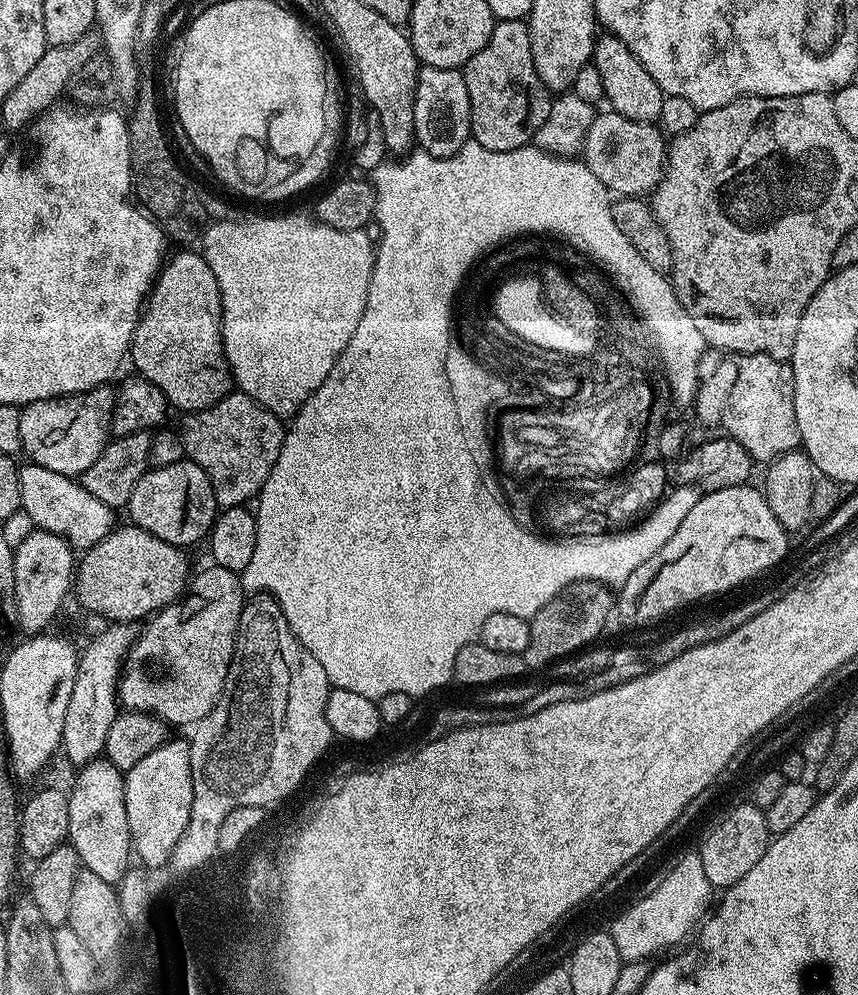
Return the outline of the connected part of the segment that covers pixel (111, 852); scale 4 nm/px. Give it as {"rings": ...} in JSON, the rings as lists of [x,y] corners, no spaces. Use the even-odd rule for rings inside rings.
{"rings":[[[97,758],[77,772],[79,774],[68,795],[69,843],[79,854],[81,865],[88,872],[97,874],[102,881],[119,883],[128,871],[132,858],[123,773],[106,758]]]}

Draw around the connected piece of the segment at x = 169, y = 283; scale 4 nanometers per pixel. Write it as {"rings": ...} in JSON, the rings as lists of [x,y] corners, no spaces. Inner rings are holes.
{"rings":[[[199,251],[196,252],[176,252],[171,253],[170,258],[165,259],[159,276],[156,277],[151,292],[148,293],[148,299],[141,311],[140,321],[136,323],[136,329],[132,335],[132,347],[130,349],[130,364],[132,364],[137,373],[143,376],[154,386],[158,386],[158,390],[162,390],[162,394],[167,398],[169,405],[173,409],[181,408],[181,413],[201,412],[206,410],[211,404],[216,404],[222,396],[228,395],[230,391],[230,373],[228,370],[228,360],[222,354],[222,341],[220,338],[220,291],[218,290],[218,282],[213,278],[210,266],[204,261],[203,255]]]}

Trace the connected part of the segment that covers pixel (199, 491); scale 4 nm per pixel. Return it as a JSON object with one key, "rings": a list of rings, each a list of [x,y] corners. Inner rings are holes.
{"rings":[[[185,458],[174,462],[174,466],[149,467],[138,486],[134,486],[134,494],[130,494],[126,515],[135,527],[154,534],[154,538],[187,549],[188,544],[196,544],[200,539],[201,543],[211,533],[218,505],[206,470]]]}

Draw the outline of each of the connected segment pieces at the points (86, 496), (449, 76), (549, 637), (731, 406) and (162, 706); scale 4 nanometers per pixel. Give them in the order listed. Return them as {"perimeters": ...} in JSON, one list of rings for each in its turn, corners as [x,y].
{"perimeters":[[[[31,462],[20,468],[22,482],[22,510],[32,519],[39,531],[53,532],[68,541],[76,550],[92,548],[117,527],[117,513],[106,502],[98,502],[83,484],[66,474],[54,474]]],[[[421,67],[414,90],[414,130],[419,151],[446,158],[468,143],[472,134],[470,94],[466,94],[463,71],[455,68]]],[[[586,580],[564,589],[549,604],[542,606],[538,614],[533,616],[532,641],[524,653],[524,663],[529,669],[547,669],[553,662],[587,649],[600,636],[608,615],[614,612],[614,596],[605,585],[596,580]]],[[[728,354],[720,360],[713,367],[711,366],[709,371],[709,377],[706,382],[700,382],[703,384],[707,392],[719,392],[721,394],[721,408],[726,414],[725,423],[732,428],[731,439],[737,440],[742,446],[746,446],[746,450],[752,456],[753,461],[771,462],[779,458],[782,454],[787,452],[797,451],[801,447],[800,435],[798,434],[798,418],[794,418],[794,374],[792,373],[791,363],[775,360],[770,358],[766,354]]],[[[207,567],[189,579],[188,587],[179,600],[155,613],[133,639],[124,657],[118,683],[118,700],[127,711],[145,712],[169,726],[195,726],[202,718],[206,718],[206,714],[210,714],[210,710],[214,710],[224,689],[232,656],[236,653],[236,631],[246,603],[246,593],[237,573],[225,568]]]]}

